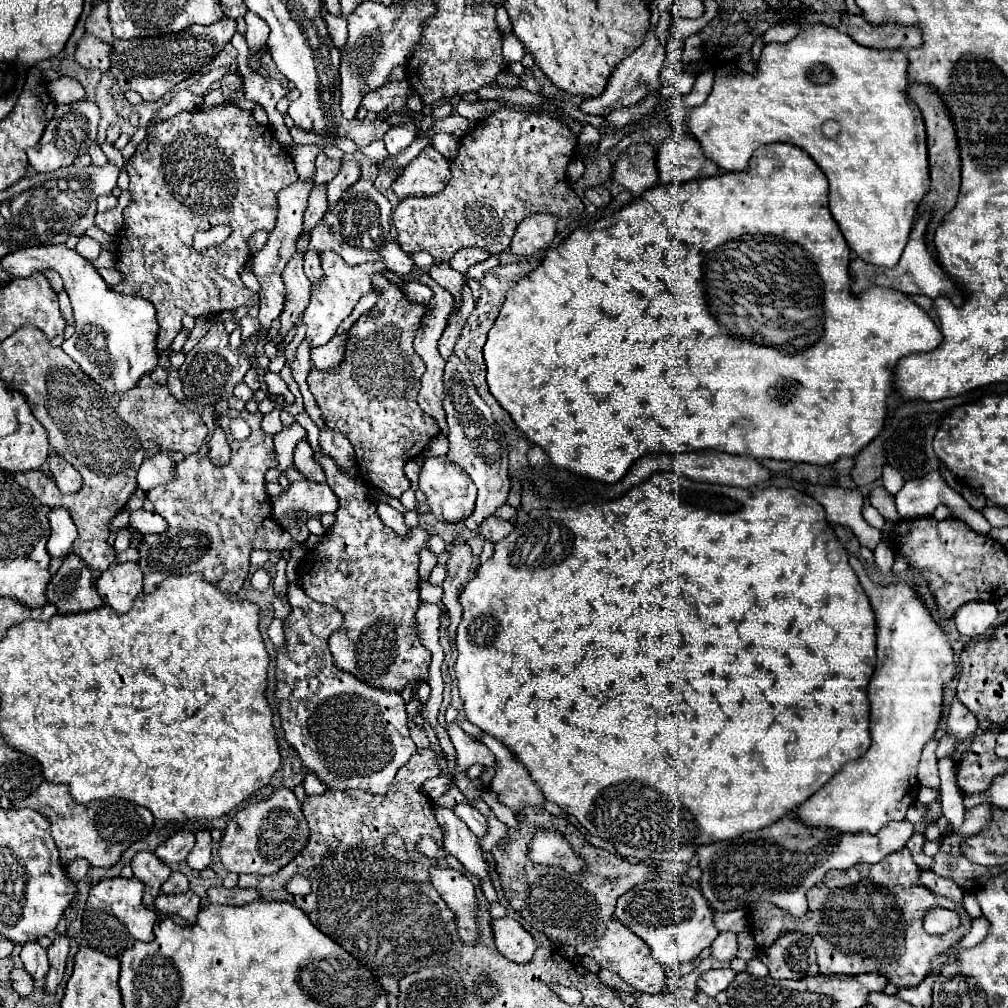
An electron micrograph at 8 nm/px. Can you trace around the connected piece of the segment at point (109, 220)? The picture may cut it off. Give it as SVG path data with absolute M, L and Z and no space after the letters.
M116 206L114 210L108 210L108 212L98 212L96 214L96 226L102 228L104 232L108 234L118 234L120 228L122 228L122 210L120 206Z

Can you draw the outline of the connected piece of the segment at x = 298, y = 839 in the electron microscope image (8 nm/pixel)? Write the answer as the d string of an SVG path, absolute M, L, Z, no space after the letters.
M278 788L270 798L238 810L226 824L224 838L220 842L220 860L228 872L252 872L258 876L272 874L300 854L308 842L308 836L310 828L298 798L292 790Z

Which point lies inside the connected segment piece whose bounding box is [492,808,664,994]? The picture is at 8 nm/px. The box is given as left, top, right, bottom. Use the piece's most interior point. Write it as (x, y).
(576, 910)

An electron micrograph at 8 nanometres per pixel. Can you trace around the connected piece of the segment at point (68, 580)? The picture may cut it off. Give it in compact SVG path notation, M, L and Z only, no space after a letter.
M68 554L46 588L46 598L60 614L78 614L100 608L104 600L96 592L100 572L90 570L76 554Z

